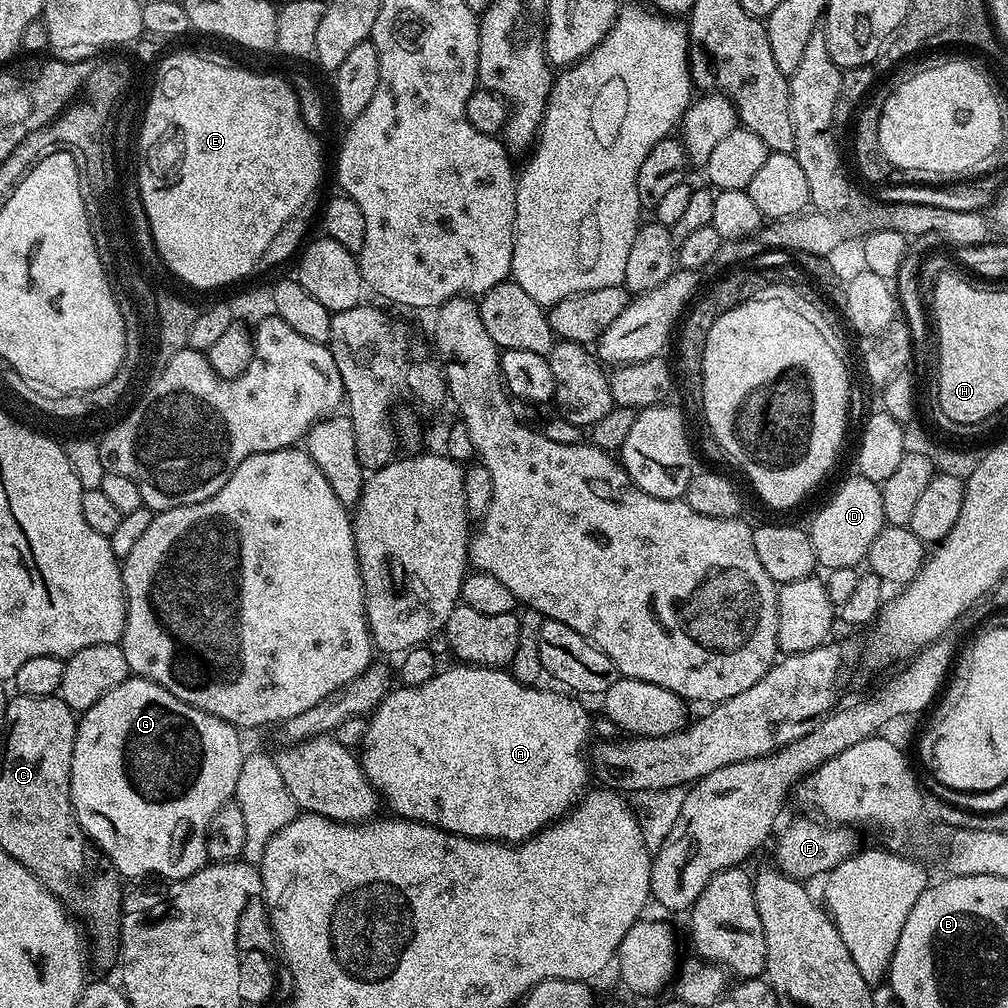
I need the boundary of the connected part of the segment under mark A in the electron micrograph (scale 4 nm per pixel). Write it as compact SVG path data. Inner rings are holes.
M463 662L453 665L453 668L448 668L445 672L444 669L437 671L436 676L430 678L430 682L422 682L422 686L397 687L381 700L367 721L369 724L364 732L364 749L358 752L362 774L380 793L383 803L387 807L389 804L396 811L393 813L397 817L417 820L420 824L429 824L456 836L469 836L472 840L498 840L511 845L519 844L521 840L529 840L531 836L547 828L553 820L560 819L589 787L590 764L586 759L586 749L590 744L588 731L591 730L592 724L588 721L588 712L578 701L571 700L576 699L571 695L563 691L551 692L550 689L544 688L545 686L518 682L511 671L504 668L482 668L478 664Z

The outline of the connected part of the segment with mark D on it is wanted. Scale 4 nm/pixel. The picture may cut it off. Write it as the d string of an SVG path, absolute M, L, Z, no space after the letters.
M853 474L821 506L820 513L812 520L810 535L817 565L821 569L824 567L824 570L856 568L863 565L870 550L870 542L878 538L885 526L880 485L865 476Z

